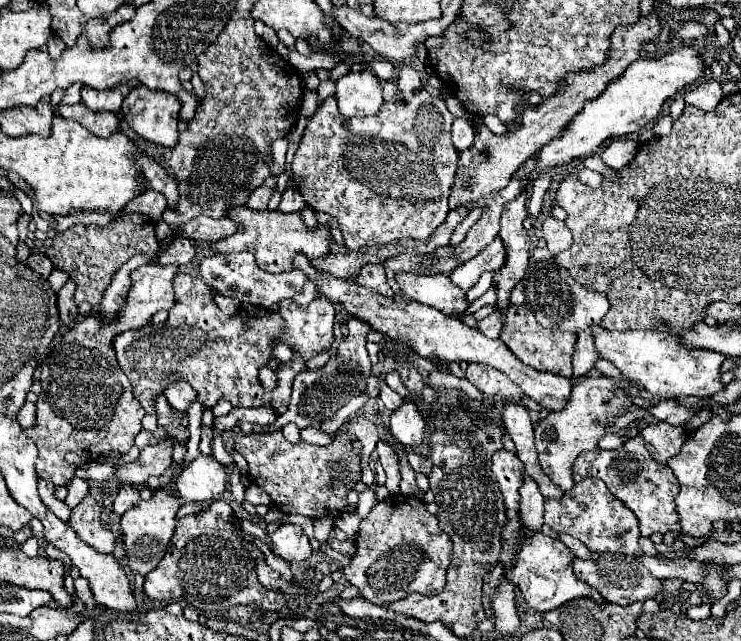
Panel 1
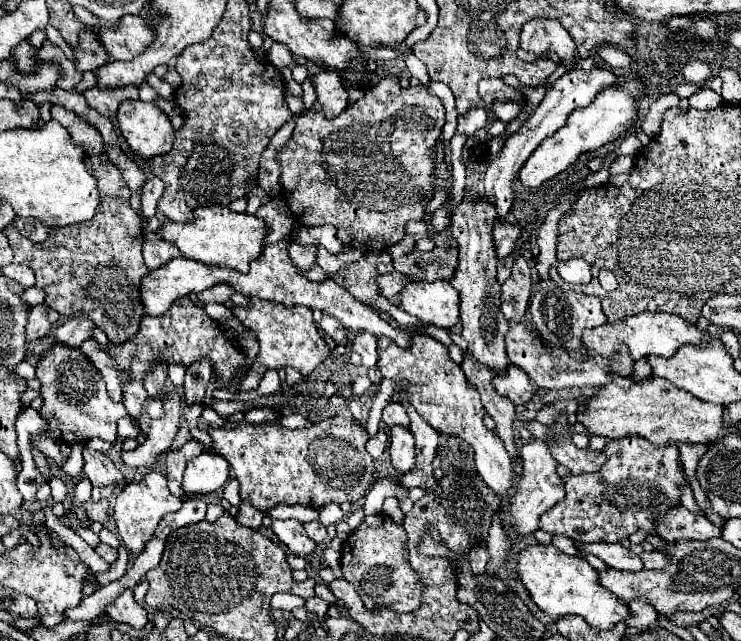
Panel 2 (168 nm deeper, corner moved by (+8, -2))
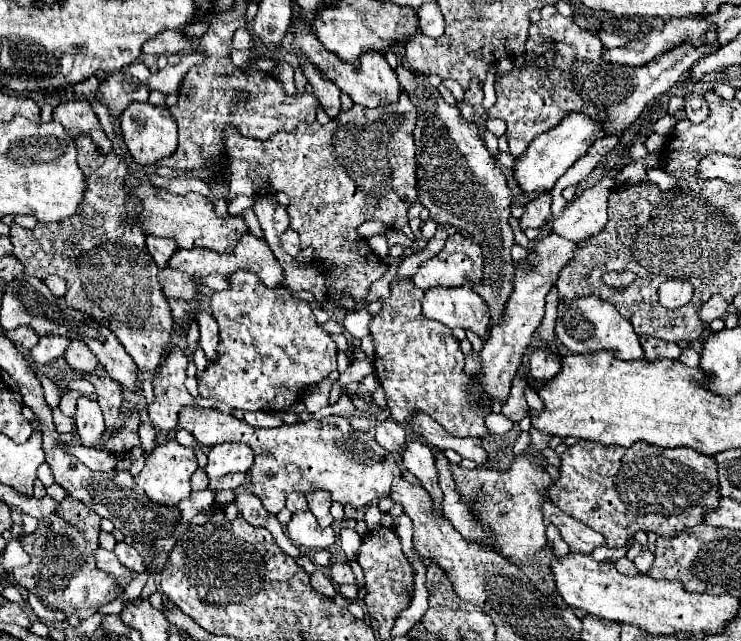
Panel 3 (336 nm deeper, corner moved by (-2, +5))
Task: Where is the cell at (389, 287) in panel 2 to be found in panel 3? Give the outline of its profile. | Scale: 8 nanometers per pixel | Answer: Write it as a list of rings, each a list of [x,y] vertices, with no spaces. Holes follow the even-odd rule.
[[[463,231],[449,235],[439,255],[425,261],[411,277],[415,287],[457,287],[467,281],[481,281],[483,255],[475,239]]]

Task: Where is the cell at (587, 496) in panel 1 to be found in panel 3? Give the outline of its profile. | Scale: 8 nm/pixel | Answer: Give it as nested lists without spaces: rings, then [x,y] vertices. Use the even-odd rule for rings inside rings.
[[[579,441],[561,455],[561,469],[595,469],[587,471],[587,479],[557,479],[555,487],[549,489],[549,499],[569,517],[585,523],[593,531],[599,531],[607,539],[607,547],[625,547],[637,529],[655,531],[657,535],[675,535],[677,531],[695,527],[703,521],[705,509],[719,505],[719,481],[715,473],[715,461],[689,447],[661,449],[649,443],[637,441],[633,447],[599,445],[591,441]]]

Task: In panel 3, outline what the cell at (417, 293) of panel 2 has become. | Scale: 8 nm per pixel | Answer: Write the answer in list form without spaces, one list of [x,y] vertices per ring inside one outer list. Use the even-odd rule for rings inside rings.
[[[431,287],[425,291],[423,297],[423,315],[427,319],[439,321],[447,327],[461,327],[461,329],[471,329],[473,333],[477,333],[483,341],[487,339],[487,323],[489,323],[489,309],[485,305],[485,301],[471,289],[471,287]]]

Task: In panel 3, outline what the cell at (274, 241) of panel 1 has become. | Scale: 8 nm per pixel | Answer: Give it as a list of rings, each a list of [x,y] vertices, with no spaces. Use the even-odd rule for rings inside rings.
[[[141,183],[135,189],[129,189],[135,197],[141,199],[143,211],[143,229],[149,235],[155,237],[169,237],[177,243],[181,249],[191,249],[191,247],[207,247],[213,251],[231,251],[235,247],[237,239],[249,233],[249,227],[243,219],[243,215],[237,217],[217,217],[215,215],[215,203],[211,199],[199,195],[199,193],[187,193],[187,195],[173,195],[163,189],[155,189],[149,183]]]

